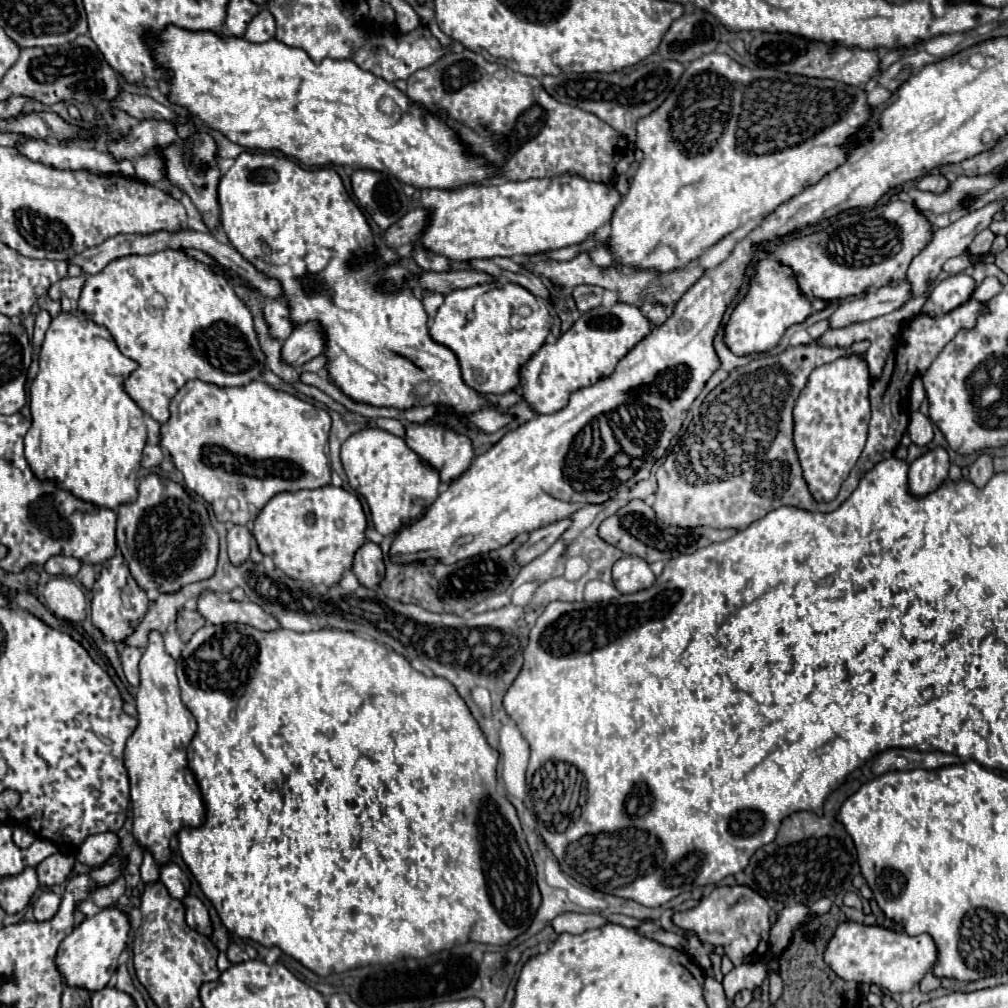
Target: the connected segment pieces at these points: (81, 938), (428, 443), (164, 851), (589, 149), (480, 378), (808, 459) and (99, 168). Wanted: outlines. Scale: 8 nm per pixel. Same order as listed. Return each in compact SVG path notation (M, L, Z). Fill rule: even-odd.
M117 907L101 909L97 915L85 917L83 923L77 925L61 941L61 947L57 951L55 963L57 963L63 979L73 987L83 987L89 991L103 989L117 969L117 959L127 945L129 929L131 929L129 917L123 911L119 911Z
M407 423L405 425L405 443L417 453L421 455L433 469L439 471L441 481L451 483L453 479L457 479L463 471L467 471L467 467L473 461L473 443L467 435L453 431L447 423Z
M157 631L149 633L139 673L141 683L135 695L139 725L127 739L125 747L125 767L131 781L133 835L143 849L153 853L157 863L167 863L169 839L181 827L197 827L205 819L205 807L197 781L187 767L187 745L195 735L197 723L181 701L175 659L167 653L165 639Z
M469 49L463 53L447 53L433 65L419 69L407 79L407 85L407 97L411 101L425 105L429 113L445 119L453 129L457 129L463 143L469 145L469 151L481 153L489 163L499 165L497 169L505 179L527 181L571 173L587 181L609 183L615 171L615 163L625 151L621 133L617 133L611 125L603 123L593 113L555 101L545 93L535 77L525 77L501 63L489 63Z
M497 281L455 289L445 295L429 333L433 341L457 355L463 381L471 389L485 395L501 395L519 385L519 367L545 343L551 333L551 315L547 303L525 287L511 281Z
M843 357L817 367L807 387L801 391L793 409L795 447L803 467L803 475L815 499L831 501L839 493L841 483L855 467L869 429L869 369L859 357Z
M19 141L15 149L27 159L53 169L85 169L97 175L121 173L123 177L137 177L131 159L117 161L113 153L105 153L105 149L93 149L81 143L63 145L59 141Z

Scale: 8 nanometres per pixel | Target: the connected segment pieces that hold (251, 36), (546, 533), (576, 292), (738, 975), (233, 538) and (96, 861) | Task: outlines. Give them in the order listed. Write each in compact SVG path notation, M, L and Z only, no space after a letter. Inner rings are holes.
M261 9L259 15L253 17L253 21L249 23L247 31L245 31L245 39L253 41L253 43L265 43L269 39L275 37L275 17L271 15L269 9Z
M561 519L557 523L551 523L547 527L541 527L537 531L533 531L529 535L529 539L519 547L519 551L515 553L517 563L519 565L527 565L529 561L533 561L535 557L539 557L541 553L545 553L561 535L565 529L571 527L571 519Z
M577 285L573 289L573 299L577 303L577 309L581 313L593 309L593 307L599 307L601 305L601 297L603 297L605 289L597 287L597 285Z
M747 963L735 967L731 973L725 975L723 988L729 999L733 999L743 989L755 989L767 977L767 967L761 963Z
M233 525L227 533L227 547L229 547L229 559L231 563L239 565L245 559L249 559L253 533L245 525Z
M99 833L91 835L83 841L83 845L77 851L77 861L89 865L89 867L99 867L103 865L109 857L117 855L117 845L119 839L115 833Z

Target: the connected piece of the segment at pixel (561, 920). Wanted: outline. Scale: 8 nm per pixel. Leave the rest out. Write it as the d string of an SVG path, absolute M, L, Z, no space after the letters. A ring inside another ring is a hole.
M563 913L559 917L555 917L549 925L555 929L555 933L581 933L587 929L595 929L601 927L603 923L607 923L607 919L599 913Z

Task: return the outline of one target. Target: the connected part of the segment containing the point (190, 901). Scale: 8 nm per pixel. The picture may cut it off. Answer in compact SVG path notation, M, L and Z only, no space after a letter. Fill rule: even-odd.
M187 895L181 903L185 905L187 925L197 929L203 935L211 935L211 921L209 921L209 913L207 913L205 905L195 895Z

